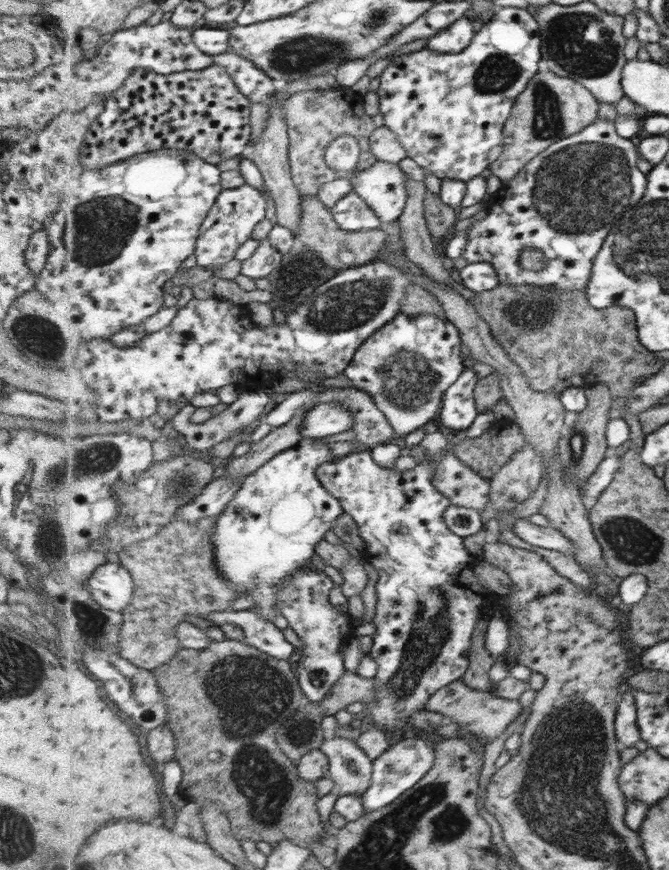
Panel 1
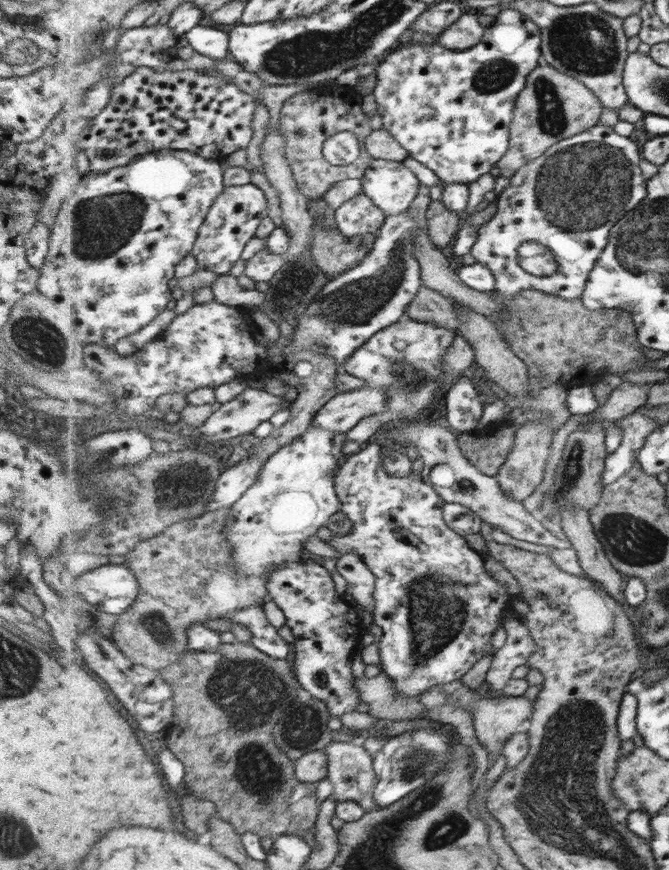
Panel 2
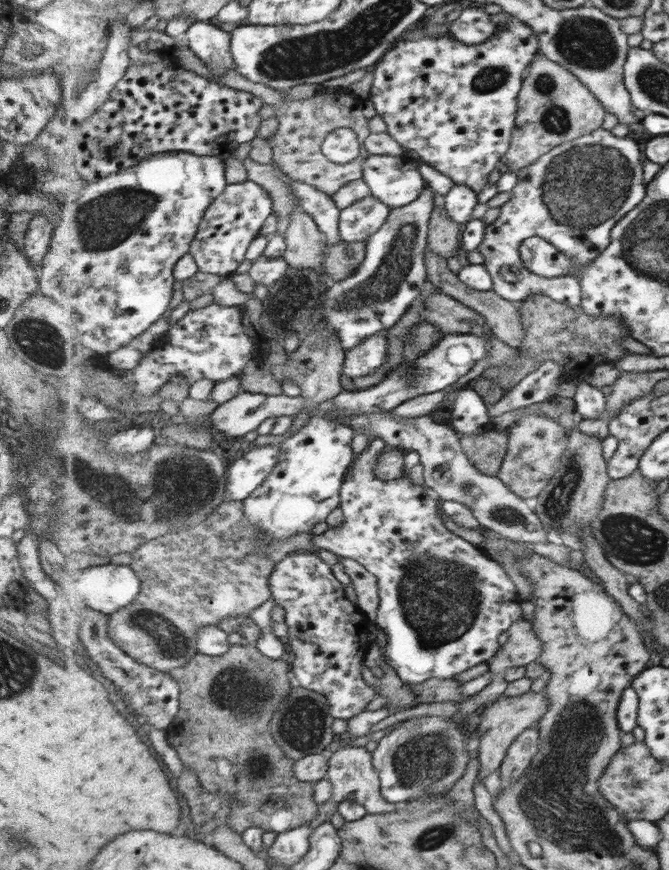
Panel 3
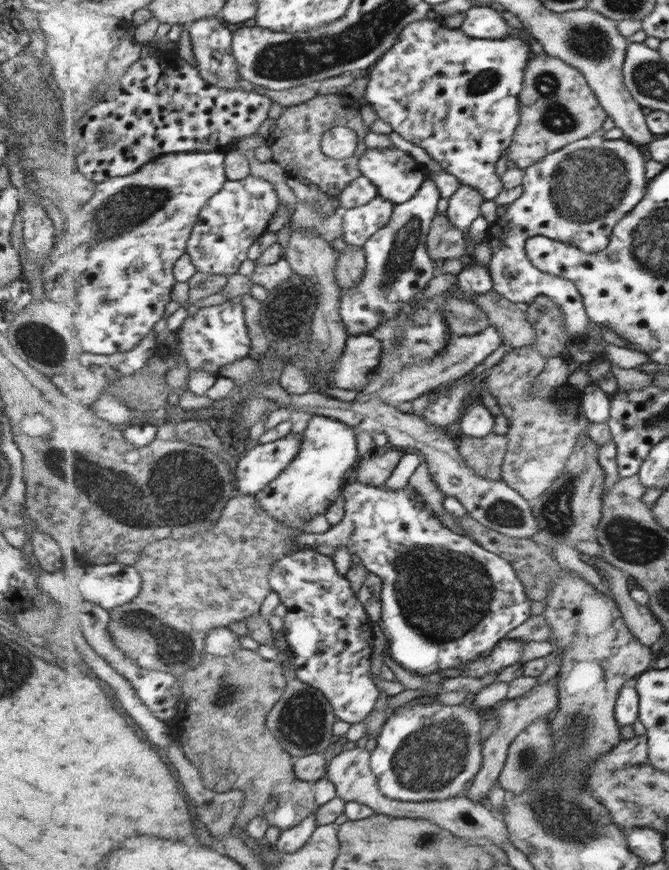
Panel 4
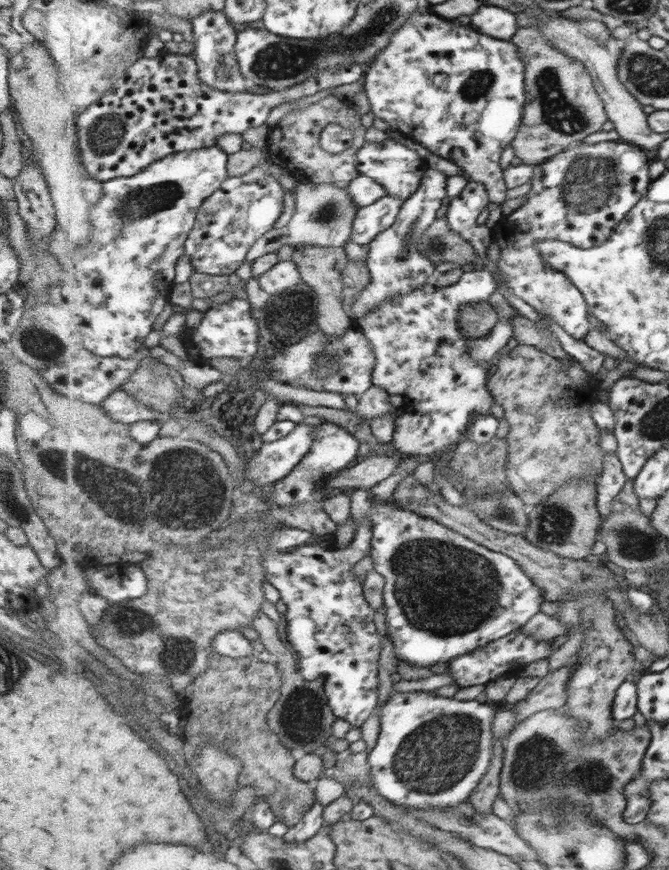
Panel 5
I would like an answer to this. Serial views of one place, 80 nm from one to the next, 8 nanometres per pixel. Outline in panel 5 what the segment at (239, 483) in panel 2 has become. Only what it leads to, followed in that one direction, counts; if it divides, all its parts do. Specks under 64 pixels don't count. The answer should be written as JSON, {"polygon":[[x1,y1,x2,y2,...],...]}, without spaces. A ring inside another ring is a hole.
{"polygon":[[298,424,295,431,285,438,271,443,264,443,251,459,249,468,244,472,246,480,250,480,255,486,267,486,280,481,289,475,309,454,313,441,317,439,317,427]]}

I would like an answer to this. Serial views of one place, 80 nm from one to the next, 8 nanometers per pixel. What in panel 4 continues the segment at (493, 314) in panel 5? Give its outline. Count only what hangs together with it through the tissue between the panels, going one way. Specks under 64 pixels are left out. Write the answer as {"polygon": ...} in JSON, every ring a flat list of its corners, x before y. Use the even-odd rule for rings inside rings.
{"polygon":[[451,297,442,306,442,313,453,335,476,335,491,327,489,315,467,298]]}

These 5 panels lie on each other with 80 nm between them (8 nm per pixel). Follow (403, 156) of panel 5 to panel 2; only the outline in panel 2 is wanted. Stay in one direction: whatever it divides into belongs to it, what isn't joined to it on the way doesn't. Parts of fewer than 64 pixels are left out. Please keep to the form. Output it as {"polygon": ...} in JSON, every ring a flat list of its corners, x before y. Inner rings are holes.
{"polygon":[[379,158,373,159,372,167,364,172,360,181,363,183,363,192,373,199,387,217,401,214,412,207,421,186,418,175,405,165,404,161]]}

